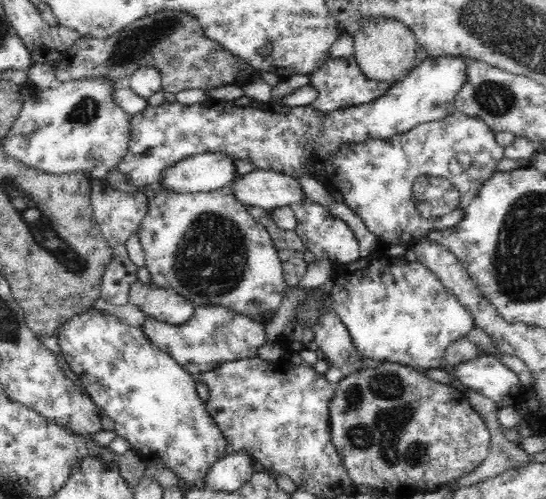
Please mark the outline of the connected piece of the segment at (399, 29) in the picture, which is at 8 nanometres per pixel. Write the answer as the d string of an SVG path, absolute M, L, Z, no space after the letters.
M360 16L357 19L357 28L353 37L353 56L368 79L393 84L420 62L415 53L419 48L419 43L415 39L414 30L393 16Z

